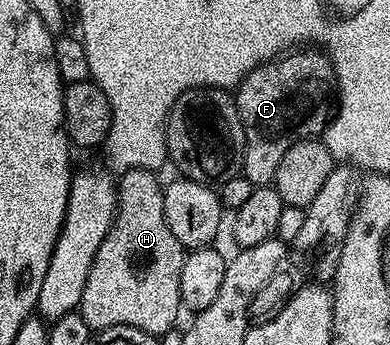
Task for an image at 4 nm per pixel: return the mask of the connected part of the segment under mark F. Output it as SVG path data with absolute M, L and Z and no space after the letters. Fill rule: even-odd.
M299 47L294 51L288 51L273 61L267 61L263 65L257 66L253 71L249 71L244 75L242 81L239 82L237 88L234 90L233 96L235 98L235 106L239 112L239 118L243 124L243 151L241 154L241 169L242 176L249 179L249 183L253 186L271 185L275 180L275 172L277 171L277 163L281 163L281 158L285 156L285 151L289 151L289 147L293 147L293 143L298 141L306 141L308 139L315 139L326 130L332 116L333 116L333 86L336 84L335 70L331 67L331 60L327 54L315 47Z

